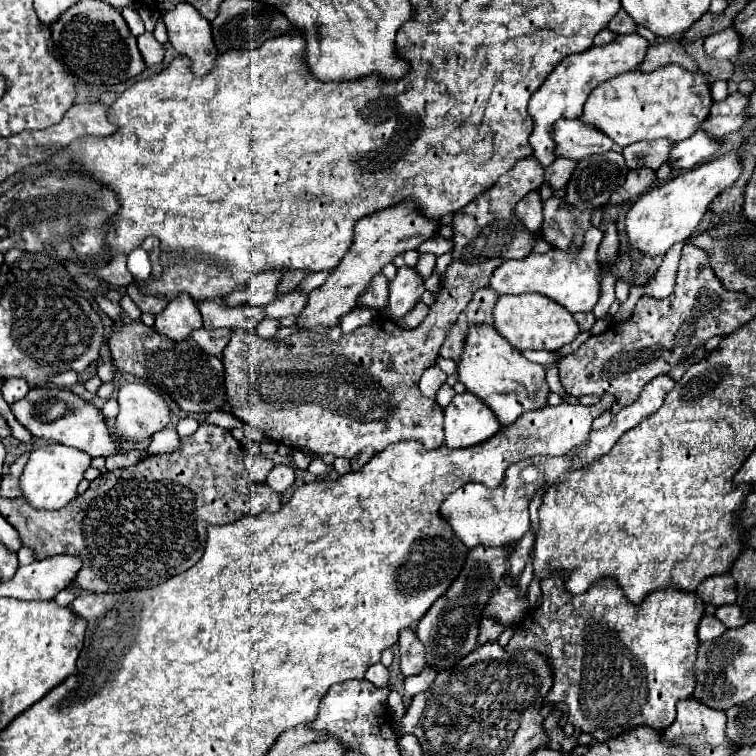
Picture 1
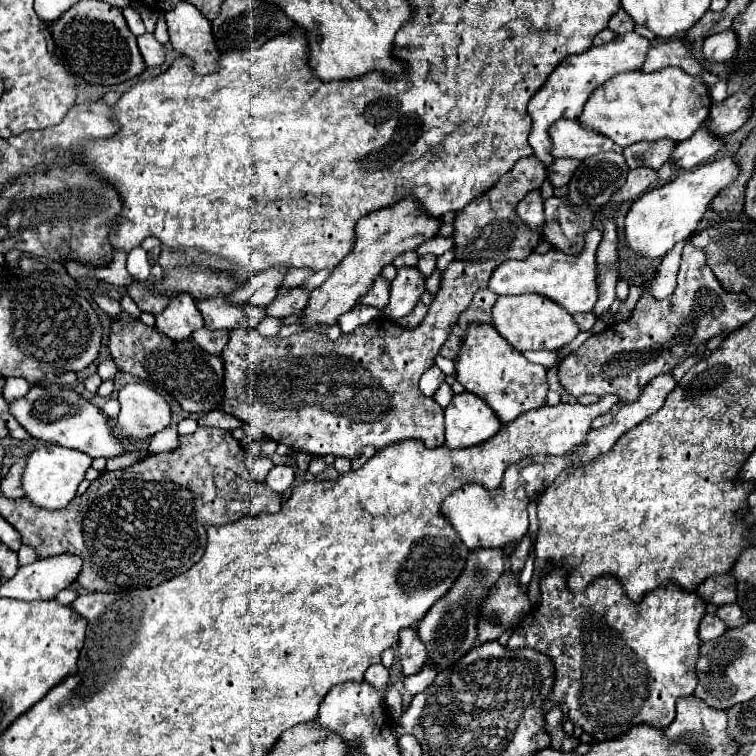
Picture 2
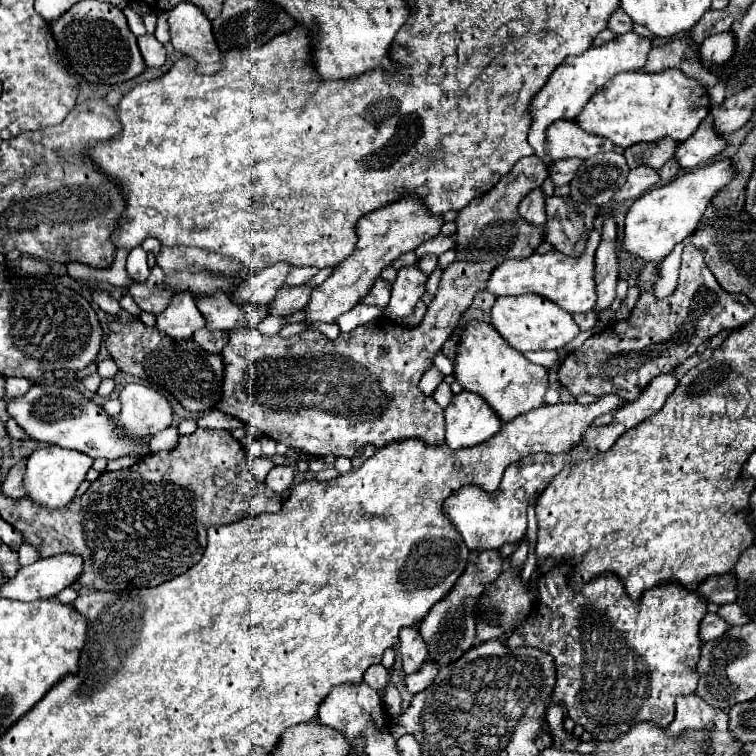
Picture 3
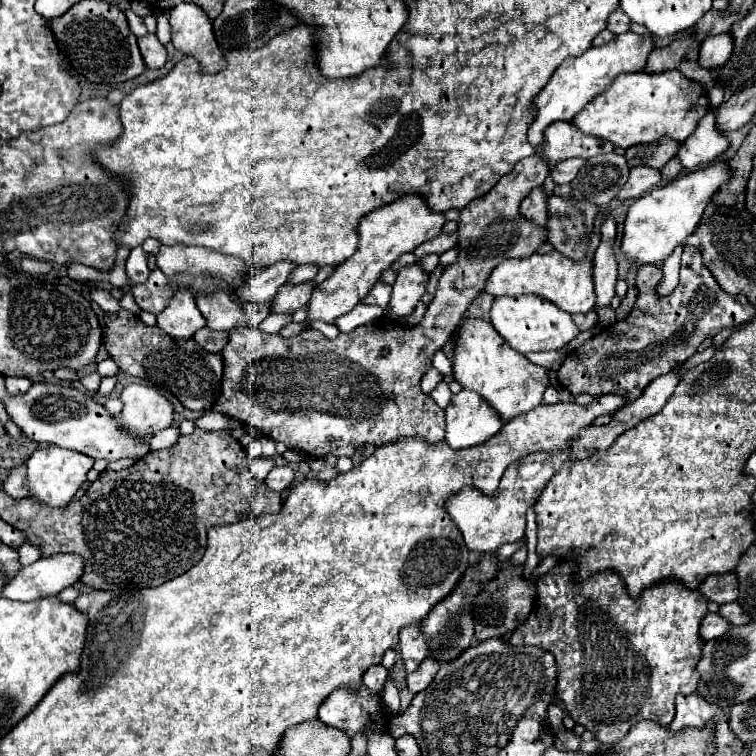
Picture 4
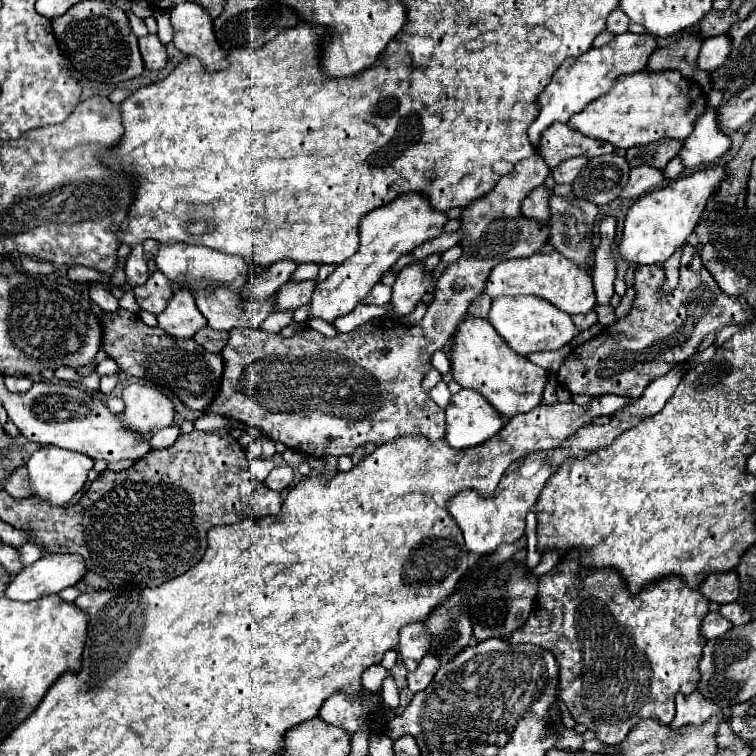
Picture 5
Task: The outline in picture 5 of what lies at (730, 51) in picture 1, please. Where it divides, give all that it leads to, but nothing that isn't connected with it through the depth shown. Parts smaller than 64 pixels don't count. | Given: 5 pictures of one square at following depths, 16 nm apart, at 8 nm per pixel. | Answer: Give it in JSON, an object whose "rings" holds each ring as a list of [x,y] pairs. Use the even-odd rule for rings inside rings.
{"rings":[[[712,36],[704,40],[704,46],[700,50],[700,56],[696,60],[698,70],[702,72],[712,72],[716,66],[724,64],[726,56],[730,52],[730,38],[724,36]]]}

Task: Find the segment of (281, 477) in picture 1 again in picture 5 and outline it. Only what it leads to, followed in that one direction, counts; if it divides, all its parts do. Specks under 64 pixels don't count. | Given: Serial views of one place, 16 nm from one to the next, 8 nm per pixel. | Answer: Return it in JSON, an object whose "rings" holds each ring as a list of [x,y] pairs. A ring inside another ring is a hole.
{"rings":[[[276,466],[276,468],[268,474],[268,478],[266,478],[264,482],[266,482],[266,486],[268,486],[270,490],[282,492],[282,490],[286,490],[286,488],[292,486],[292,480],[294,480],[294,470],[292,470],[290,466]]]}

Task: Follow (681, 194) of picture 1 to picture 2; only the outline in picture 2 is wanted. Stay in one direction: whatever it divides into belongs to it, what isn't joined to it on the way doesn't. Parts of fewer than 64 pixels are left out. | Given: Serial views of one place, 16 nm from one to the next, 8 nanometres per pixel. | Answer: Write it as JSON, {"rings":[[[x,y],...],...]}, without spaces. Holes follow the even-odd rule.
{"rings":[[[724,156],[700,168],[684,170],[672,182],[648,190],[630,206],[626,214],[626,248],[648,260],[664,258],[674,244],[686,240],[696,230],[712,198],[736,180],[738,172],[740,168],[736,166],[734,156]]]}

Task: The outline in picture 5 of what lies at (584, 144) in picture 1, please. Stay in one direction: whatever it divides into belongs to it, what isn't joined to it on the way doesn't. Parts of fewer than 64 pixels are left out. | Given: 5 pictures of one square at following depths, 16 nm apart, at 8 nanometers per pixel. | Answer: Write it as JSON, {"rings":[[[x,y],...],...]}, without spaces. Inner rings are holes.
{"rings":[[[552,124],[540,140],[540,156],[550,168],[556,168],[556,164],[572,158],[572,156],[600,156],[610,154],[616,148],[612,144],[602,140],[592,140],[588,136],[582,136],[580,132],[568,128],[566,124]]]}

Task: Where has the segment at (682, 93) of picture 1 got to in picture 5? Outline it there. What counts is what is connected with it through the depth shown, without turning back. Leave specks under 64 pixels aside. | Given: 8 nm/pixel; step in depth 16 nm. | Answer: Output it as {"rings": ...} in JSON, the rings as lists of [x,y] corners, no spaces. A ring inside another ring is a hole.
{"rings":[[[664,70],[664,72],[636,72],[632,76],[624,76],[618,80],[612,88],[612,92],[606,92],[606,96],[600,96],[598,100],[590,102],[582,112],[572,116],[568,120],[568,126],[572,130],[582,132],[584,136],[596,138],[610,142],[614,148],[634,148],[634,146],[644,146],[650,142],[656,142],[660,138],[674,138],[674,140],[684,140],[688,134],[694,130],[696,118],[706,110],[706,98],[702,90],[698,88],[696,82],[684,78],[676,70]]]}

